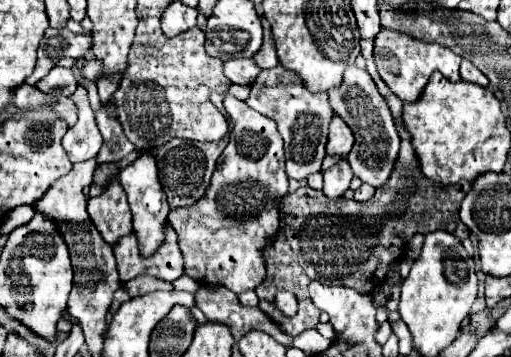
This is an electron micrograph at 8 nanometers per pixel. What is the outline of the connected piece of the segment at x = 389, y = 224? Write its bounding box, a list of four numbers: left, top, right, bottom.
[256,130,472,336]

